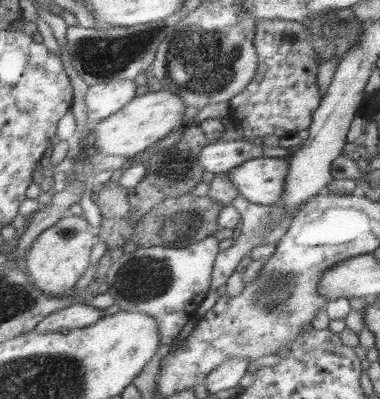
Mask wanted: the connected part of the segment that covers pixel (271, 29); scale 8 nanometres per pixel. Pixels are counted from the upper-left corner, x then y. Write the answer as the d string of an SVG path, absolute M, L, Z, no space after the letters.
M258 19L255 21L253 43L257 52L255 73L246 86L229 100L229 109L232 111L232 116L240 122L242 136L246 141L269 136L269 134L275 134L280 138L308 129L321 95L318 93L318 85L316 84L316 67L320 62L317 60L317 54L311 49L307 28L296 21Z

